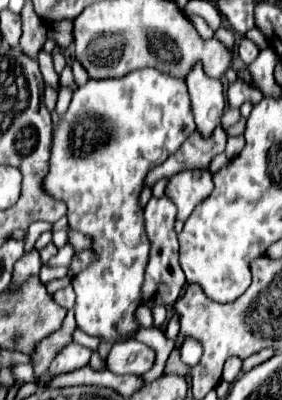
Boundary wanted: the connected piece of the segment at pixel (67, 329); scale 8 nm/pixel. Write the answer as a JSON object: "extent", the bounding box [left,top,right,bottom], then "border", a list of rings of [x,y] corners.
{"extent":[34,310,78,376],"border":[[[72,310],[66,314],[64,318],[64,324],[62,328],[58,330],[58,334],[54,332],[52,338],[44,338],[34,354],[34,360],[36,360],[36,368],[34,368],[35,376],[41,376],[42,372],[46,372],[48,368],[48,362],[52,362],[56,358],[56,354],[66,348],[68,344],[72,344],[72,332],[78,328],[78,324],[74,322],[74,316],[72,316]]]}

